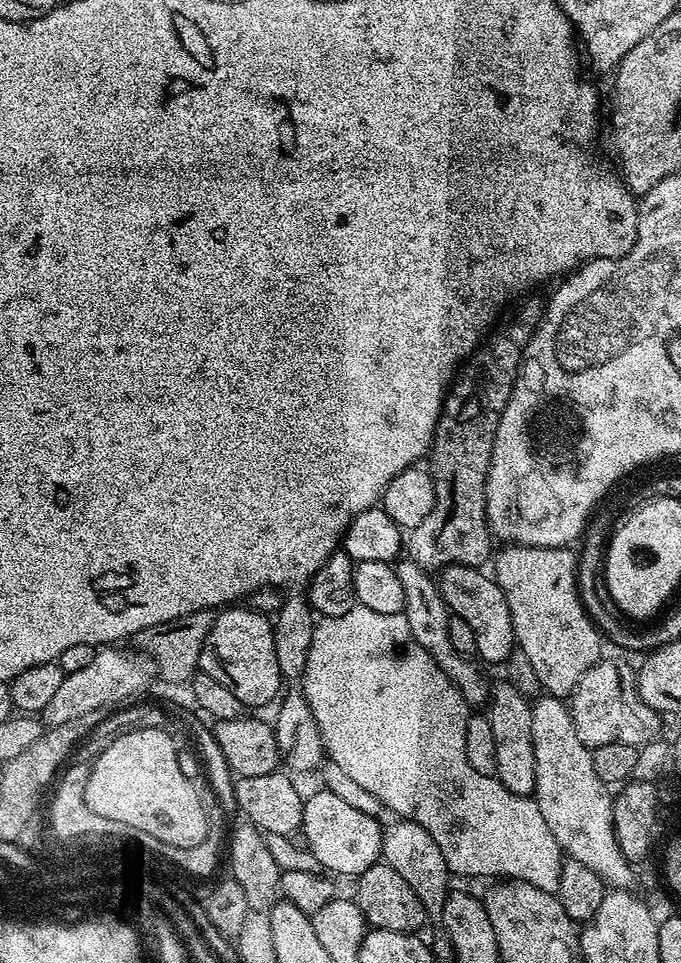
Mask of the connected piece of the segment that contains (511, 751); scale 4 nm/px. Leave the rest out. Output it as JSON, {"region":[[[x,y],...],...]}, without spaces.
{"region":[[[499,683],[491,685],[489,708],[486,708],[490,730],[494,730],[495,777],[515,796],[532,796],[535,793],[532,706],[529,697],[523,696],[513,684]]]}

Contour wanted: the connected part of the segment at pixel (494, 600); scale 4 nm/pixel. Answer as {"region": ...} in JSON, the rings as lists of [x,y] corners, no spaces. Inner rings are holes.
{"region":[[[451,564],[438,576],[440,596],[444,599],[444,607],[451,615],[462,618],[474,633],[476,643],[475,655],[481,656],[488,664],[503,665],[506,658],[518,645],[514,634],[514,622],[510,618],[510,606],[506,606],[506,598],[496,585],[495,579],[488,576],[479,567],[471,564]]]}

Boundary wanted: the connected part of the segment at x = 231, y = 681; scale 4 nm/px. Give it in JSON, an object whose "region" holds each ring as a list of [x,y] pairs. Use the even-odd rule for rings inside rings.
{"region":[[[228,606],[215,613],[216,621],[214,626],[210,626],[210,634],[200,655],[199,671],[210,674],[210,678],[217,682],[222,682],[222,686],[226,686],[226,690],[234,693],[249,709],[260,708],[281,695],[282,677],[278,670],[278,654],[274,650],[273,621],[251,606],[240,607],[244,606]]]}

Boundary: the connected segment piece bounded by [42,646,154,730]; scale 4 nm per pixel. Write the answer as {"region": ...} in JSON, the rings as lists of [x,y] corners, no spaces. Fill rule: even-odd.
{"region":[[[116,646],[101,647],[93,651],[90,663],[83,670],[74,670],[65,675],[62,686],[58,686],[42,713],[43,723],[49,729],[55,730],[63,728],[65,724],[72,724],[74,718],[82,718],[82,714],[90,714],[90,710],[123,705],[133,699],[131,696],[138,695],[151,682],[152,676],[154,680],[153,669],[143,655],[135,651],[119,652],[118,649]]]}

